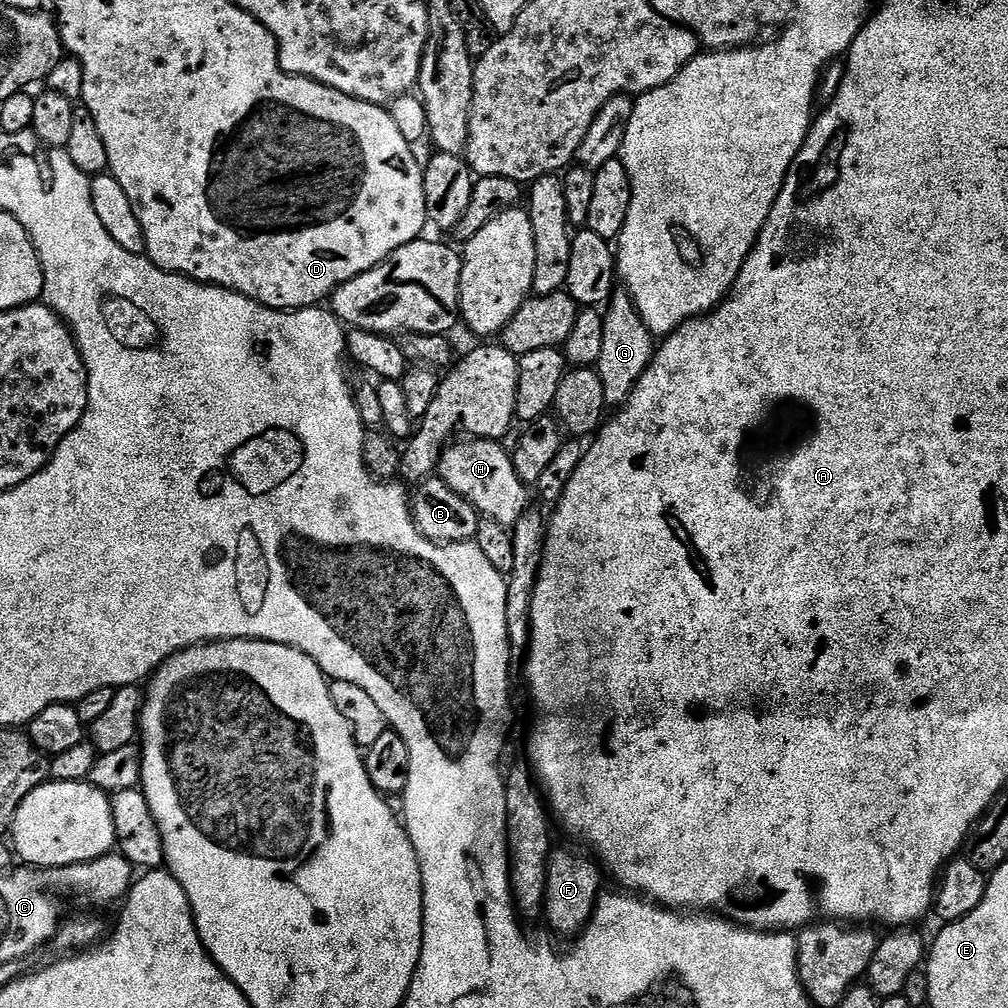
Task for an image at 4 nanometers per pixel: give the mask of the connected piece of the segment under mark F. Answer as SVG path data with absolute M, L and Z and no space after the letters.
M557 847L548 857L542 916L548 919L549 926L560 936L575 937L590 923L592 911L596 908L596 901L602 892L601 869L597 861L592 860L587 860L580 852L571 852L568 848L560 847Z

